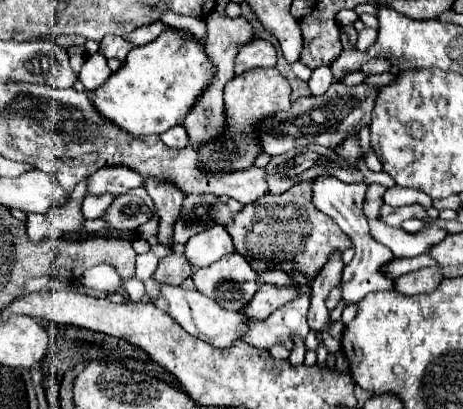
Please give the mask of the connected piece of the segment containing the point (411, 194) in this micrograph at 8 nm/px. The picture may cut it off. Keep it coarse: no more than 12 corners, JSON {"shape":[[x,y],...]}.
{"shape":[[400,186],[386,190],[382,200],[390,206],[420,204],[432,206],[432,200],[418,190]]}

